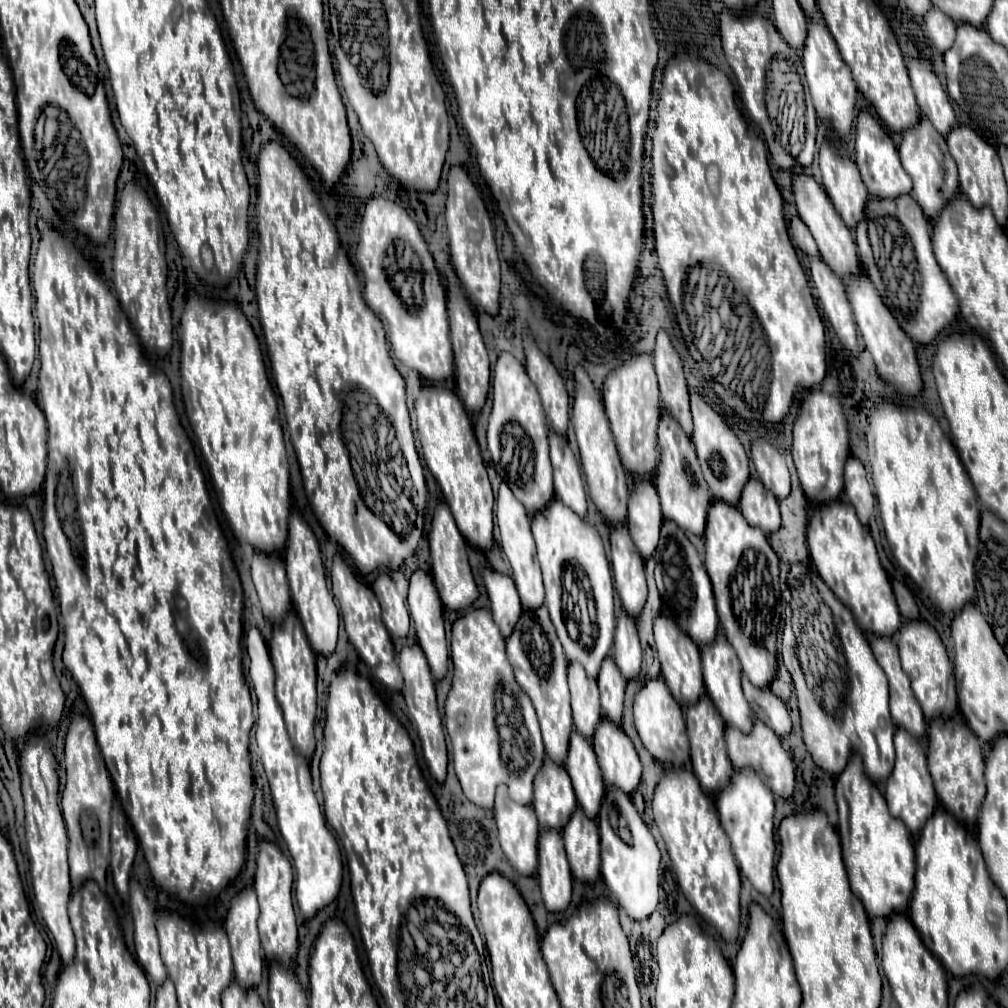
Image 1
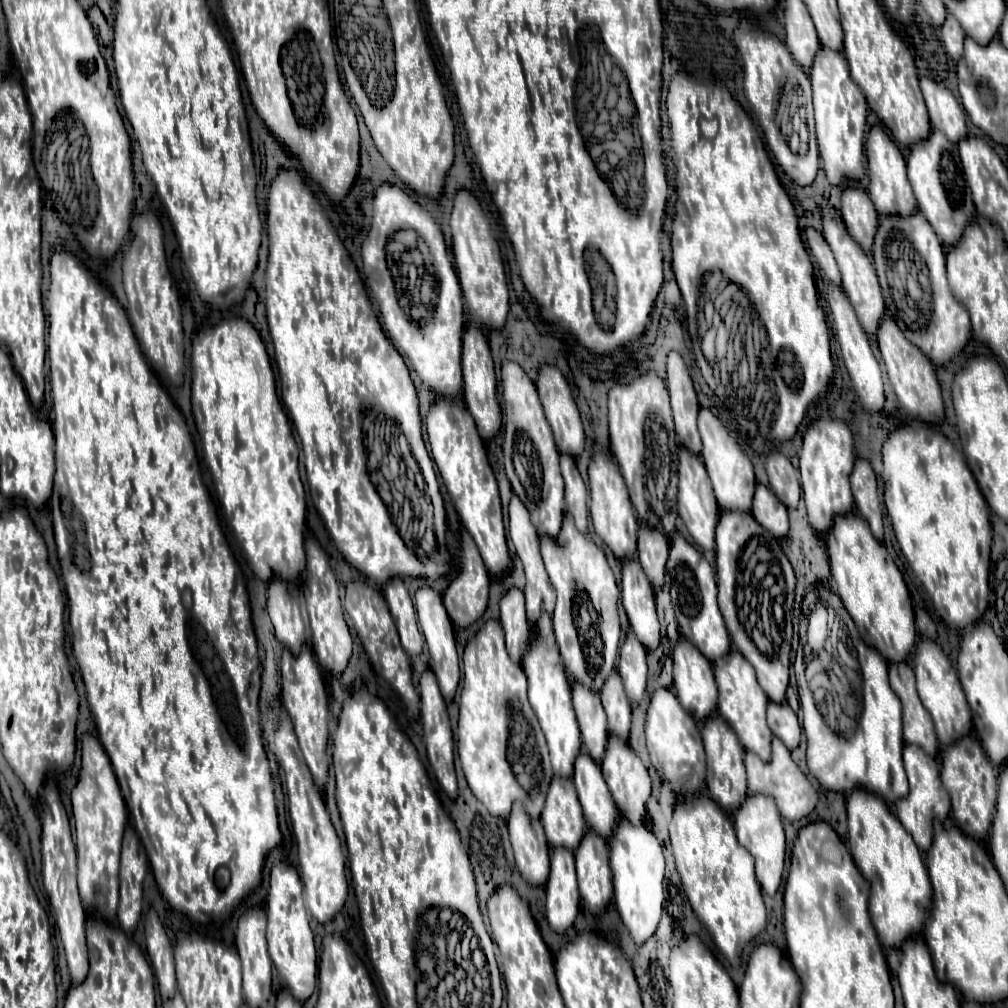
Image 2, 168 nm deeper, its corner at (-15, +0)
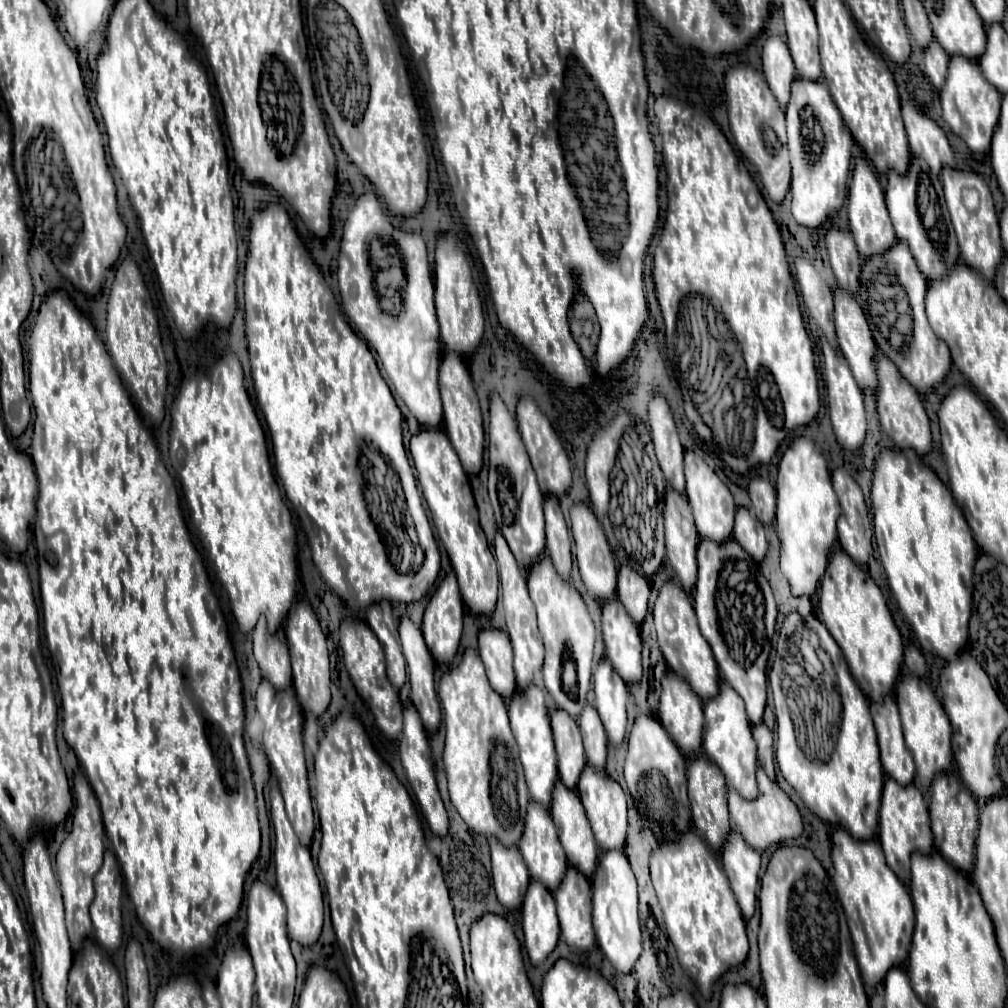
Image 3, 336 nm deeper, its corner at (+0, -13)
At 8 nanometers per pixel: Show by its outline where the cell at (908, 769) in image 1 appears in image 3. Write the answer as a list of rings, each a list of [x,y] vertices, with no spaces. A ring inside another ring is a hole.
[[[893,779],[885,781],[883,797],[881,797],[881,811],[879,811],[879,843],[883,847],[887,865],[891,871],[907,885],[911,879],[909,871],[909,857],[913,849],[919,853],[929,855],[933,851],[933,833],[929,827],[929,811],[925,797],[921,791],[911,783],[909,787],[901,787],[899,783],[893,783]]]

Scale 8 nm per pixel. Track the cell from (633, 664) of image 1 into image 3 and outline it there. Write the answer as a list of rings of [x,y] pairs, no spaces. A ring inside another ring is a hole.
[[[601,661],[593,673],[595,689],[595,709],[601,717],[601,723],[611,745],[621,745],[625,739],[627,727],[627,685],[625,681],[609,667],[607,661]]]

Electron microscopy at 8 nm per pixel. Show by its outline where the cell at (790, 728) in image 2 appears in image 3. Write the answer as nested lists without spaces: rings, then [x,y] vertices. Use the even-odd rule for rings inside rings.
[[[753,725],[753,739],[757,743],[759,765],[771,781],[775,781],[775,759],[773,759],[773,733],[763,725]]]

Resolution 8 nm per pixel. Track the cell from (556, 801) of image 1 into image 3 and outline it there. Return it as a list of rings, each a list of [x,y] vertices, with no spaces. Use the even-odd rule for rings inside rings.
[[[533,801],[529,803],[529,809],[527,809],[527,821],[525,821],[525,831],[523,831],[523,837],[519,843],[519,851],[525,859],[525,865],[527,865],[533,881],[543,883],[549,891],[555,891],[561,885],[563,875],[569,867],[569,863],[565,859],[565,851],[561,847],[561,841],[557,839],[557,829],[553,827],[553,819],[551,819],[549,811],[545,811],[545,807],[537,807],[537,803],[533,803]]]

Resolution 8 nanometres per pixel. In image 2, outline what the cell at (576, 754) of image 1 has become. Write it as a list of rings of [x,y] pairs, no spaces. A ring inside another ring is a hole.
[[[580,754],[574,764],[572,780],[576,784],[588,826],[608,840],[620,812],[616,810],[608,784],[600,774],[600,764],[594,762],[588,754]]]

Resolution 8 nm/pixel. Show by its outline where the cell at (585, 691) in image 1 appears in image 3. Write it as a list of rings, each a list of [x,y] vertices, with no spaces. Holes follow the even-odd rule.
[[[565,711],[551,713],[553,741],[557,749],[557,771],[559,779],[567,789],[577,787],[577,779],[585,767],[585,749],[581,747],[581,733],[575,719],[569,719]]]

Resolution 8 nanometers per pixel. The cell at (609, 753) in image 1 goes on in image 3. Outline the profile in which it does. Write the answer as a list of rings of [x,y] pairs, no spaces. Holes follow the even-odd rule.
[[[589,767],[583,769],[579,785],[579,799],[585,807],[589,825],[595,835],[595,843],[599,849],[609,851],[609,849],[623,849],[625,845],[625,835],[627,835],[627,797],[621,789],[621,785],[613,779],[609,779],[605,773],[597,775],[597,771],[589,771]]]

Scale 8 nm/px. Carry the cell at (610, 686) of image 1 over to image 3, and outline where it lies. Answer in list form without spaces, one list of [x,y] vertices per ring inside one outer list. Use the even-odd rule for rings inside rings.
[[[591,703],[585,705],[585,709],[579,717],[579,729],[581,729],[587,765],[601,773],[605,769],[607,739],[605,739],[605,729],[601,727],[601,719],[599,719],[599,715]]]

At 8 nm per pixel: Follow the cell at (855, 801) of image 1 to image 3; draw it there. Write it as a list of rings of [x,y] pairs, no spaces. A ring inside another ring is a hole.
[[[837,829],[833,833],[831,857],[833,857],[833,869],[835,869],[833,885],[847,917],[847,925],[851,931],[853,949],[855,949],[863,983],[865,987],[877,987],[893,965],[901,965],[907,959],[909,939],[913,935],[913,903],[909,899],[905,885],[897,879],[897,875],[893,875],[893,871],[889,871],[885,863],[885,855],[881,855],[881,845],[877,841],[855,841],[845,829]]]

